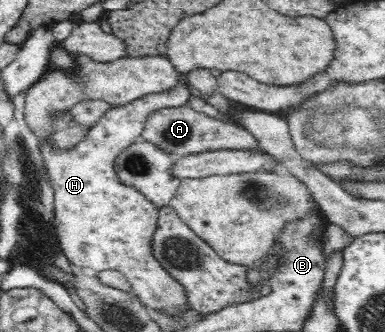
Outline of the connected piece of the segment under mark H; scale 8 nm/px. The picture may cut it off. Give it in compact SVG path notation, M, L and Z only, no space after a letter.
M184 79L170 92L154 93L136 99L132 103L110 108L89 130L72 149L57 149L53 145L53 136L40 139L40 149L44 155L44 167L48 182L54 189L54 225L58 234L61 251L66 255L71 264L78 267L90 267L97 272L107 269L119 271L131 283L131 292L139 297L150 312L165 311L169 315L176 315L188 309L188 298L182 284L174 280L152 254L152 239L158 224L158 209L152 204L139 189L124 185L116 176L114 161L128 145L140 139L147 117L157 109L170 106L184 106L190 99L190 85Z

